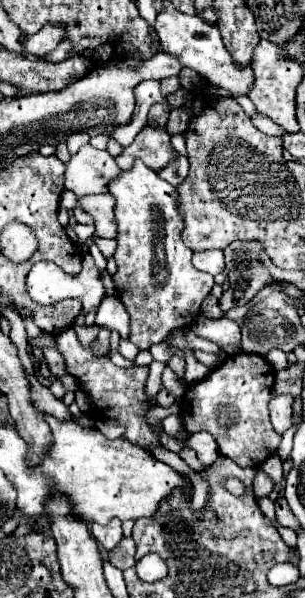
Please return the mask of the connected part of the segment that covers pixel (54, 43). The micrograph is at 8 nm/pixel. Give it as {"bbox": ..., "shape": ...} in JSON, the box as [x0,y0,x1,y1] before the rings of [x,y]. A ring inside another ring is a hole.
{"bbox":[20,23,66,61],"shape":[[[48,23],[44,25],[40,31],[36,31],[34,35],[26,35],[22,33],[20,35],[20,45],[22,45],[22,51],[30,53],[30,55],[36,55],[40,59],[46,61],[46,57],[58,47],[58,43],[66,37],[66,29],[62,23]]]}

